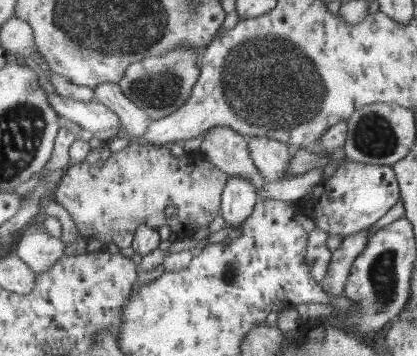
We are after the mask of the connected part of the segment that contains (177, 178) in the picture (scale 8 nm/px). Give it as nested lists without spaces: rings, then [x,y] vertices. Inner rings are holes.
[[[133,139],[131,144],[118,153],[110,152],[101,167],[84,159],[82,163],[68,166],[62,180],[56,189],[55,196],[76,222],[80,235],[102,241],[103,245],[114,243],[120,249],[132,249],[136,232],[143,223],[152,228],[162,225],[170,226],[173,232],[196,231],[200,227],[210,225],[220,215],[223,191],[227,187],[230,176],[211,161],[208,161],[203,151],[176,157],[171,145],[149,145],[142,140]],[[168,207],[176,210],[171,216],[166,215]]]

